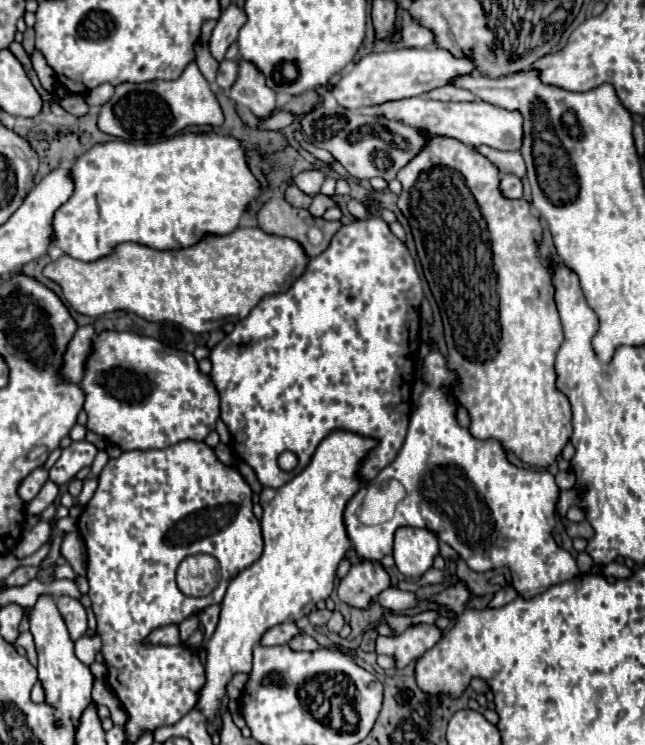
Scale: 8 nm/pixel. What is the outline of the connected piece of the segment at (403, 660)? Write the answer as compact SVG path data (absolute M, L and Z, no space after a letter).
M418 624L404 630L396 638L380 636L376 640L376 652L394 658L396 668L404 668L418 660L426 650L430 650L440 640L440 630L434 624Z

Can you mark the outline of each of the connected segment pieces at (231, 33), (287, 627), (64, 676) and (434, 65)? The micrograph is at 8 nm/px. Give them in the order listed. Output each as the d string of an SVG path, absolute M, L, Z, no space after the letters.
M230 4L230 6L220 14L220 18L218 18L218 22L216 22L216 28L214 28L214 32L212 32L212 38L210 38L210 52L212 52L212 56L214 56L218 62L224 60L224 54L226 54L228 46L230 46L232 42L236 42L238 30L240 30L240 26L242 26L246 20L248 20L248 18L246 18L246 12L244 12L240 6L236 6L236 4Z
M284 622L284 624L274 626L272 630L268 630L260 644L264 644L264 646L282 646L282 644L288 644L298 634L302 634L302 630L294 622Z
M40 596L36 606L32 608L30 616L30 630L34 634L36 650L38 650L38 680L44 688L44 702L56 710L56 716L68 718L74 728L80 724L82 712L92 704L90 690L94 676L86 664L82 664L74 654L74 642L66 630L64 620L60 618L60 612L56 608L56 602L52 596Z
M396 48L396 50L388 50L388 52L378 52L378 54L368 54L364 56L360 62L356 62L352 66L352 72L344 72L342 78L338 80L336 88L332 90L332 96L338 100L338 104L342 104L344 108L350 110L360 110L360 108L368 108L368 106L378 106L390 100L404 100L404 98L412 98L412 96L422 96L434 88L452 84L456 78L472 74L476 70L472 56L464 54L462 58L454 58L448 50L444 48Z

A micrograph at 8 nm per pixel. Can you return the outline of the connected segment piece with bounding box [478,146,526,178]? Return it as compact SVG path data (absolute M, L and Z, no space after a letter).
M480 146L478 148L480 154L484 154L488 160L496 162L496 166L500 166L500 172L512 172L518 178L524 178L526 174L526 166L524 166L524 158L520 152L500 152L500 150L488 150L488 146Z

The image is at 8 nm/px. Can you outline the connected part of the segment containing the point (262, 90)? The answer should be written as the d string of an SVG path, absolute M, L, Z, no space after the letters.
M240 62L240 74L230 90L230 98L258 118L268 118L276 110L276 92L266 86L264 74L250 62Z

